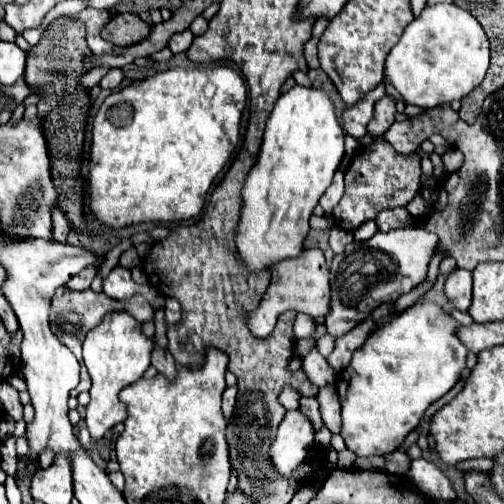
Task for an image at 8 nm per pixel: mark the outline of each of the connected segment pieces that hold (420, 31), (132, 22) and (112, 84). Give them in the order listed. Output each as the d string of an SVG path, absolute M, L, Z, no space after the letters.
M437 3L433 7L425 7L423 13L405 27L405 33L401 35L399 43L389 51L389 57L385 61L385 79L399 91L407 105L433 109L455 99L463 99L467 93L471 93L483 81L487 67L489 41L479 21L475 21L471 13L455 7L453 3Z
M117 13L111 17L111 21L101 29L101 37L109 43L115 43L117 47L129 47L145 39L147 31L151 31L151 25L143 23L133 13Z
M109 69L107 75L99 81L101 89L117 89L123 81L123 71L121 69Z

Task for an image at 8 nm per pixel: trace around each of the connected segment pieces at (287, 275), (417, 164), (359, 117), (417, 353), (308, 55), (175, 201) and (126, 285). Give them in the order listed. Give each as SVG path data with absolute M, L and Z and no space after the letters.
M305 249L299 257L283 259L275 265L271 275L271 285L267 293L263 295L259 307L247 315L247 325L251 327L253 335L269 335L275 329L277 317L283 311L297 311L311 317L329 315L329 303L331 303L331 285L329 285L329 269L323 257L321 249Z
M377 137L373 145L361 147L349 169L345 171L345 193L333 207L333 223L341 229L355 231L361 223L375 219L385 209L407 207L421 189L421 155L397 153L383 137Z
M382 82L377 86L377 89L369 91L363 99L359 99L353 107L345 107L343 113L341 113L345 133L349 133L353 137L363 137L367 133L367 123L373 117L373 105L375 105L375 101L379 101L385 95L386 89Z
M415 303L367 337L363 347L355 351L351 363L343 369L343 373L339 373L335 383L341 401L339 435L345 439L347 449L351 449L357 457L393 453L419 425L425 409L453 389L465 369L467 357L467 347L455 339L455 327L459 327L459 323L435 303Z
M309 39L305 43L305 59L309 69L319 69L319 57L317 57L317 39Z
M227 65L203 67L203 69L175 67L175 69L167 69L163 73L155 73L153 77L137 81L119 91L113 91L103 101L103 105L99 107L99 111L93 119L93 139L91 139L91 153L89 153L89 177L87 177L91 213L99 219L101 225L113 227L113 229L129 227L129 225L137 225L137 223L149 223L149 221L181 221L181 219L195 217L205 205L207 191L209 191L213 179L217 177L217 173L221 173L225 167L229 167L235 151L239 149L239 123L241 123L241 113L245 109L245 103L247 103L247 87L245 87L243 79L239 77L239 73L235 73Z
M117 265L107 277L105 277L105 283L103 283L103 291L105 295L109 295L111 299L127 299L135 293L141 293L149 303L157 297L157 291L151 287L151 285L137 285L133 279L131 279L131 271Z

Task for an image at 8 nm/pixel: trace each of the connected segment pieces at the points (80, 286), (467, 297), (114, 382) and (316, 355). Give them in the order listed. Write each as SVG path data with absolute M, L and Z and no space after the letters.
M87 267L87 269L83 269L81 273L77 273L73 279L69 279L69 281L67 281L67 287L73 289L73 291L85 291L85 289L89 289L95 273L97 273L97 271L95 271L93 267Z
M455 269L453 273L447 275L443 293L459 311L467 311L471 305L471 293L473 293L471 285L473 285L471 273L463 269Z
M113 311L105 315L99 327L91 331L83 341L83 361L93 381L91 403L85 411L85 423L93 441L101 439L107 429L125 421L127 407L119 401L119 391L135 381L139 381L145 369L151 365L151 351L155 341L143 335L141 323L127 311Z
M317 347L307 357L303 357L303 371L307 373L307 377L317 387L323 387L327 383L333 383L335 377L337 377L337 373L333 371L333 367L327 363L327 359L321 357L321 353L317 351Z

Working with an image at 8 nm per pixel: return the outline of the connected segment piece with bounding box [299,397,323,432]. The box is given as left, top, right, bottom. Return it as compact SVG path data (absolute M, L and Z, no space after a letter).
M301 397L299 400L299 409L311 419L315 432L317 432L321 428L323 421L316 397Z

